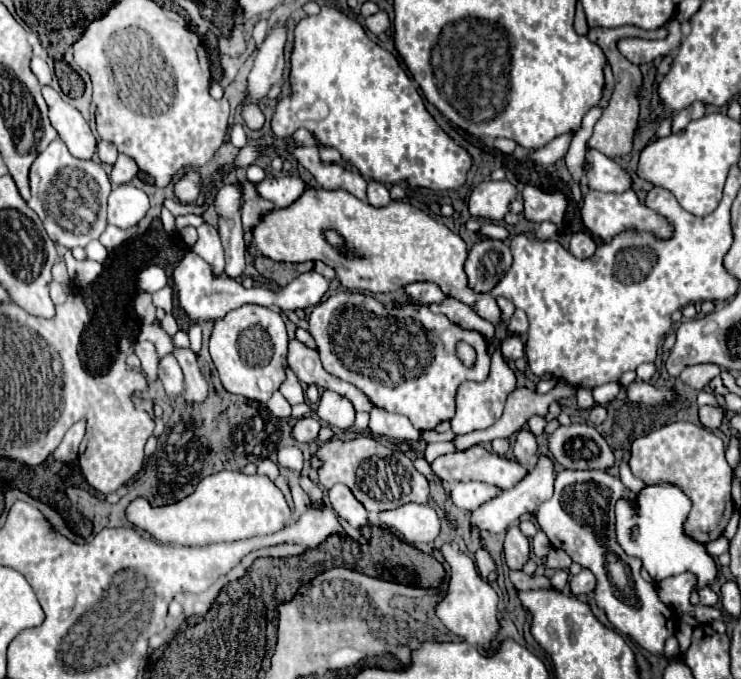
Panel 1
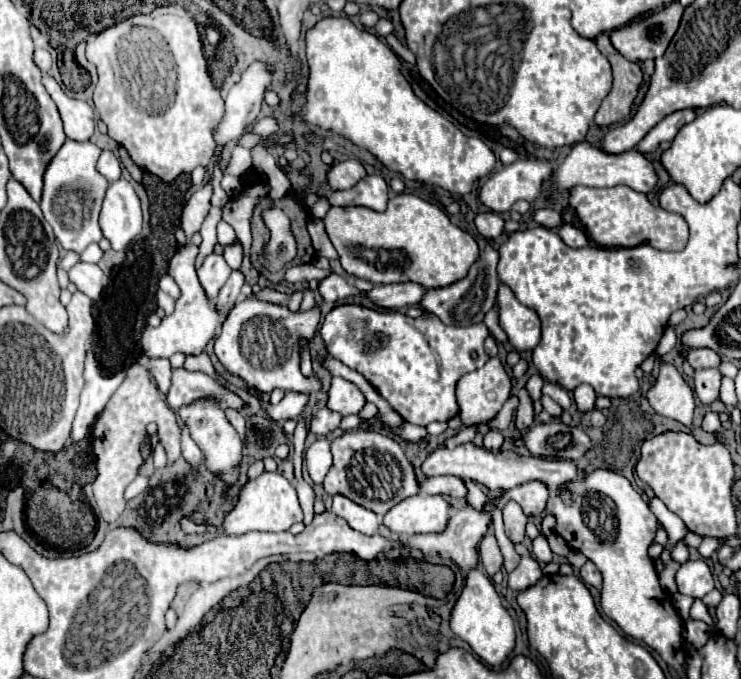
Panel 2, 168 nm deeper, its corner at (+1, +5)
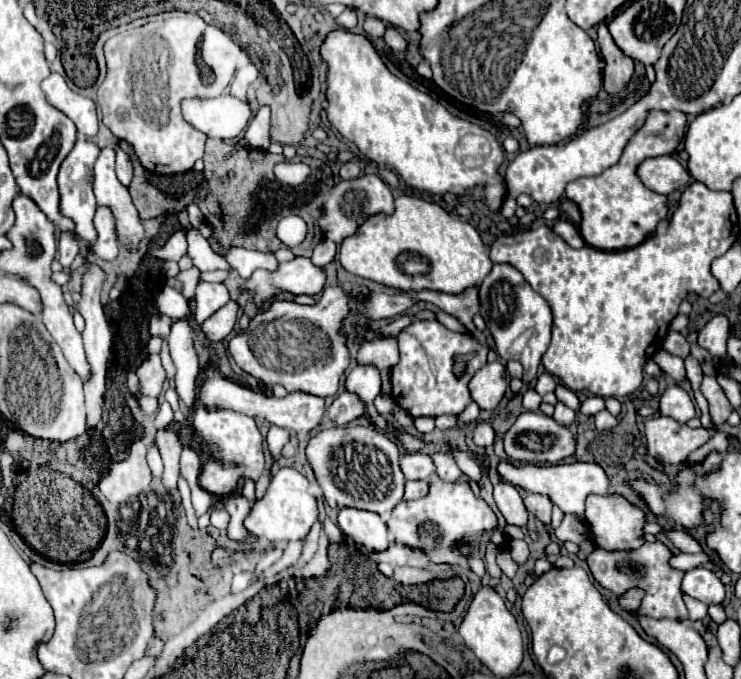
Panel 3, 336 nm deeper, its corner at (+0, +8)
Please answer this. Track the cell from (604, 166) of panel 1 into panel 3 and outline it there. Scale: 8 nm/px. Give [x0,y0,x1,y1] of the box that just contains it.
[639,155,691,193]

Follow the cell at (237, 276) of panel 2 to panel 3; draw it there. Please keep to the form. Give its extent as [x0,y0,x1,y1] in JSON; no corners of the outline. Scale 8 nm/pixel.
[201,301,239,341]

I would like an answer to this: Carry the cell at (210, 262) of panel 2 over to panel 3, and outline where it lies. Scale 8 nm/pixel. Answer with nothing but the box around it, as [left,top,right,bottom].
[195,283,229,325]

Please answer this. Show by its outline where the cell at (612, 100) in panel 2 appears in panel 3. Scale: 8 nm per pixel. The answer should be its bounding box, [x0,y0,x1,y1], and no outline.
[597,23,635,93]

